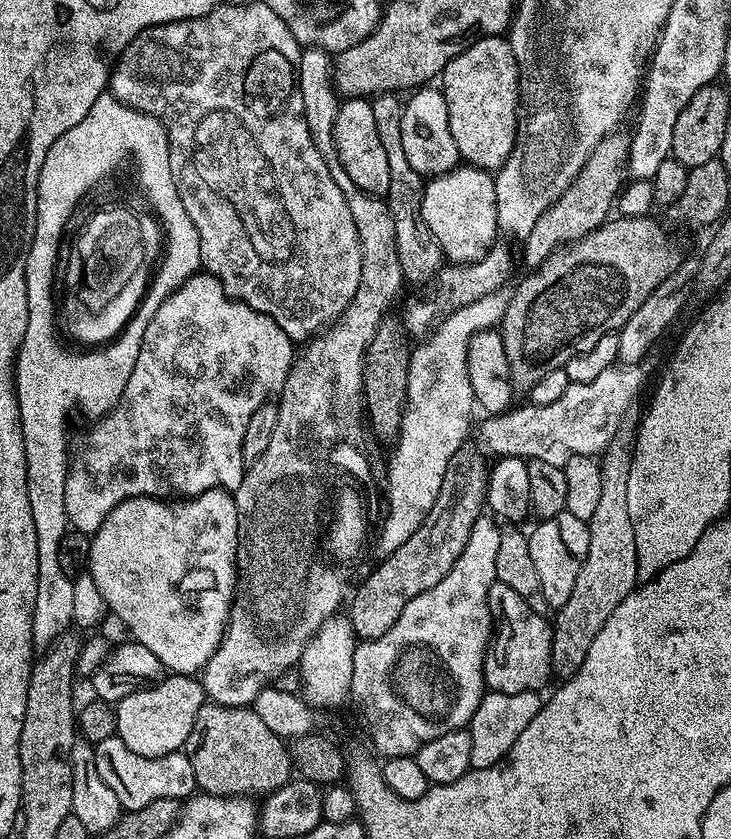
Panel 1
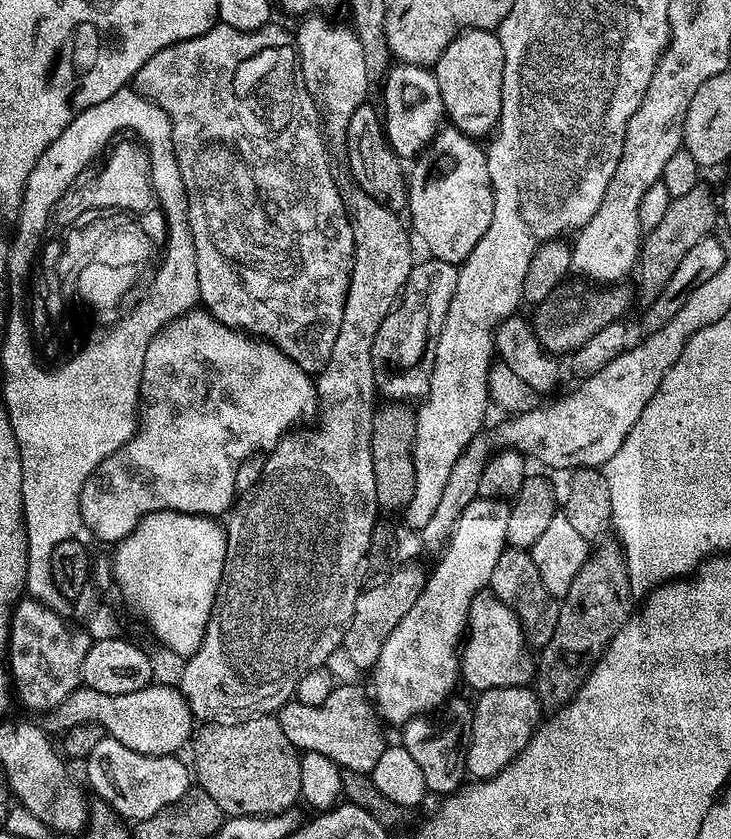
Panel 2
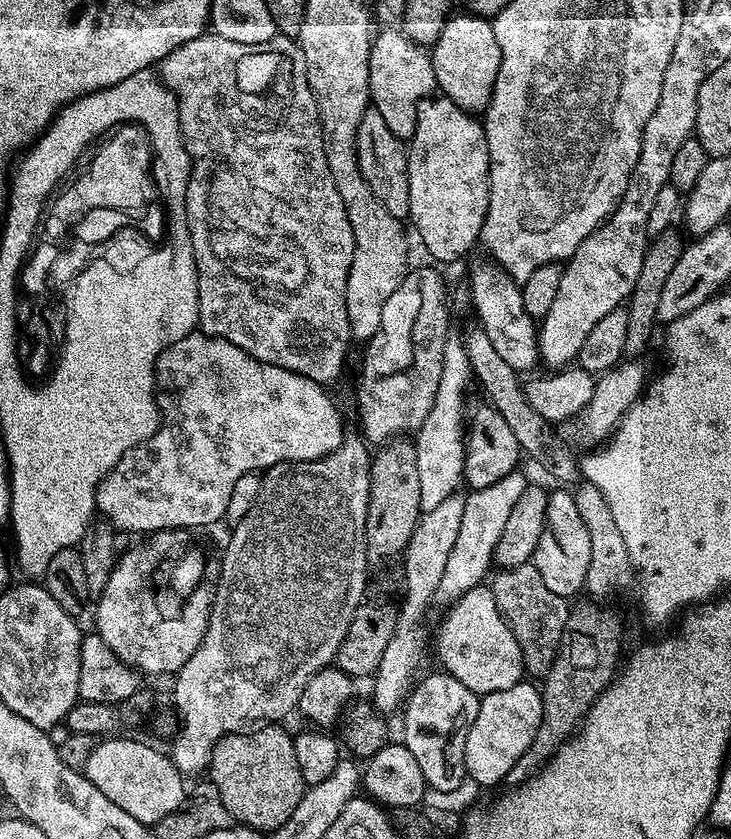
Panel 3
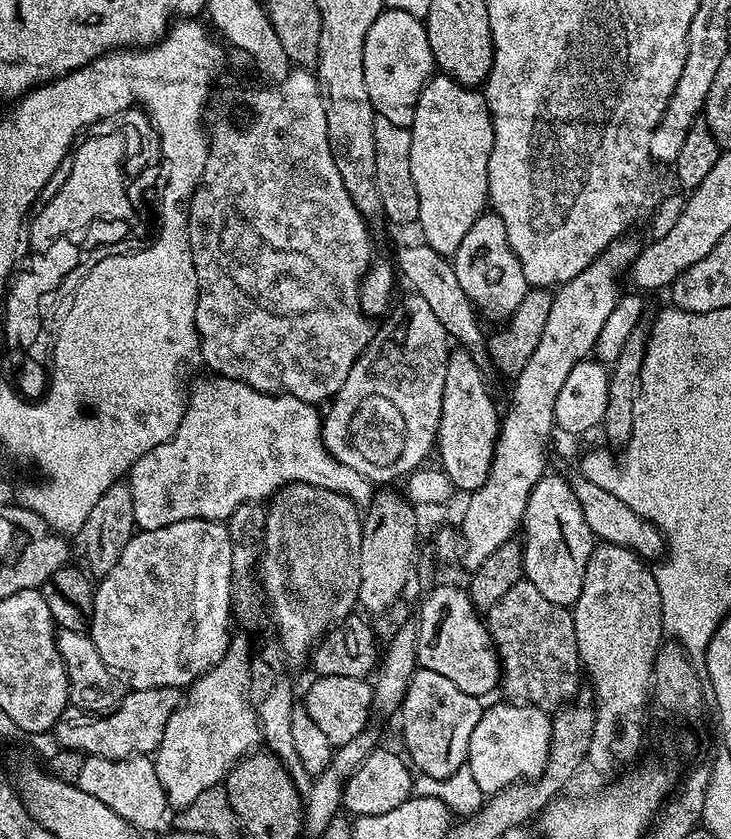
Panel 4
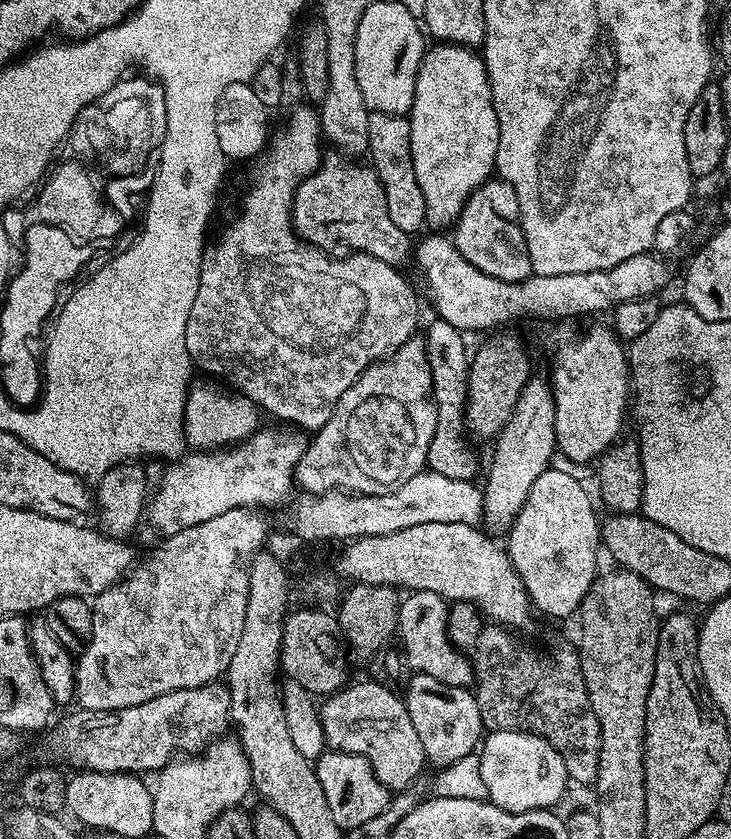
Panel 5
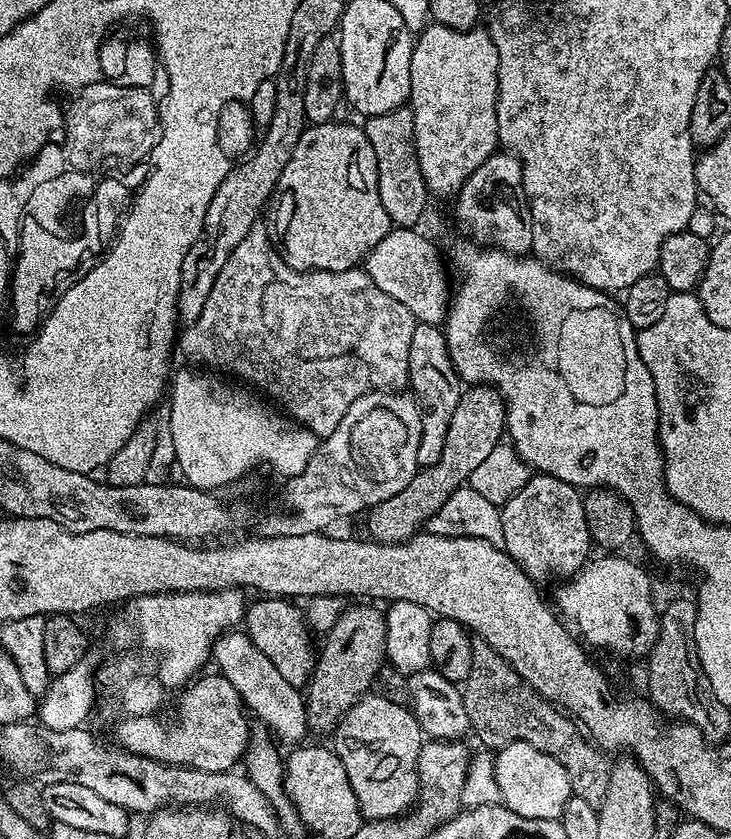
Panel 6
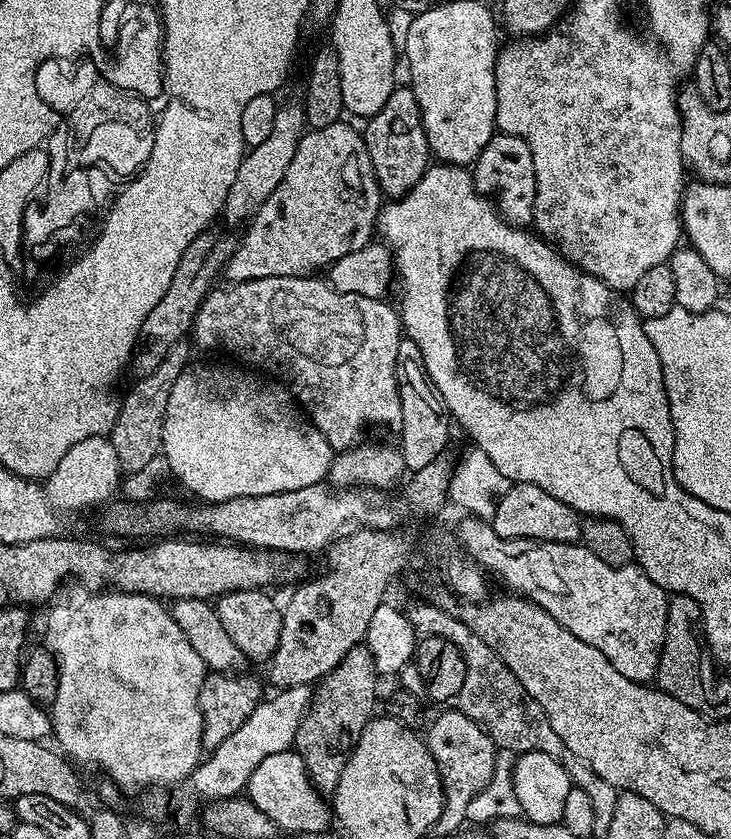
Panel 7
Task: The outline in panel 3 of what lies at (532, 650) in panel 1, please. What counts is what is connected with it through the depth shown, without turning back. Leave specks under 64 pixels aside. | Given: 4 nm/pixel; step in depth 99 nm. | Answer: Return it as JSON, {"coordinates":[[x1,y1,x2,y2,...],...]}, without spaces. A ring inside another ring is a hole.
{"coordinates":[[491,587,466,590,466,594,445,612,448,613,436,632,436,652,444,663,441,664,443,671,458,678,466,690,479,697,494,694,494,690,510,690,510,686,525,679,526,669,518,638,514,638,506,618,498,610]]}

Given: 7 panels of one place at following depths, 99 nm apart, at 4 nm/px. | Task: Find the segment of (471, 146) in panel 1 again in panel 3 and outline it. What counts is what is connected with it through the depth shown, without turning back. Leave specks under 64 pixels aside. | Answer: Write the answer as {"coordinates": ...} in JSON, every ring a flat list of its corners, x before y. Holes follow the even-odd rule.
{"coordinates":[[456,14,446,20,444,29,435,44,431,45,430,55,437,89,462,110,480,114,487,109,492,97,498,66,502,62,502,50,498,46,498,38,494,38,491,23,485,17,463,15]]}

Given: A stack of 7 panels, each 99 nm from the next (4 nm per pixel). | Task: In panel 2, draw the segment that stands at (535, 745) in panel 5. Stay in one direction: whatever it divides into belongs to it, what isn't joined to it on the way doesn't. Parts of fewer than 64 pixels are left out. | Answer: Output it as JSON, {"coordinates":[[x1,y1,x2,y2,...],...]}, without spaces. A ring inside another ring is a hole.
{"coordinates":[[531,687,488,688,475,697,472,709,472,737,468,747,467,775,477,780,497,776,530,742,541,723,540,697]]}

